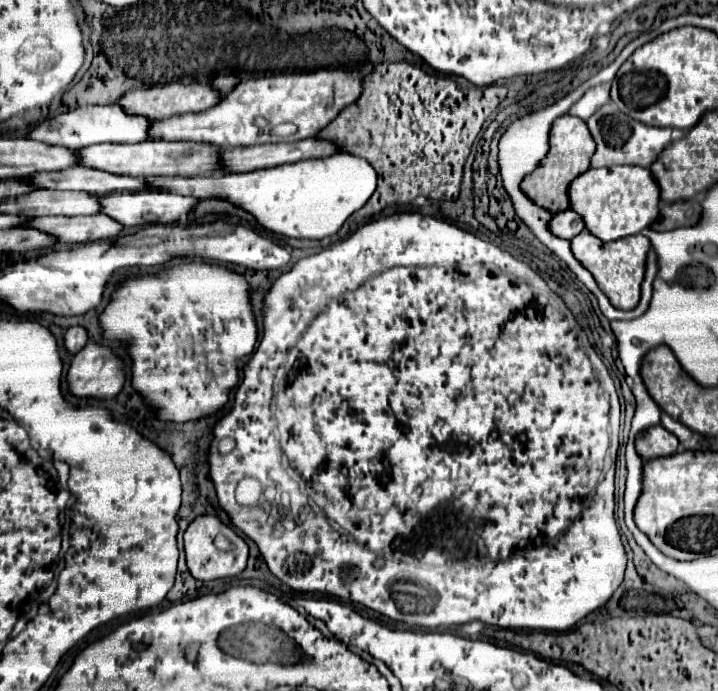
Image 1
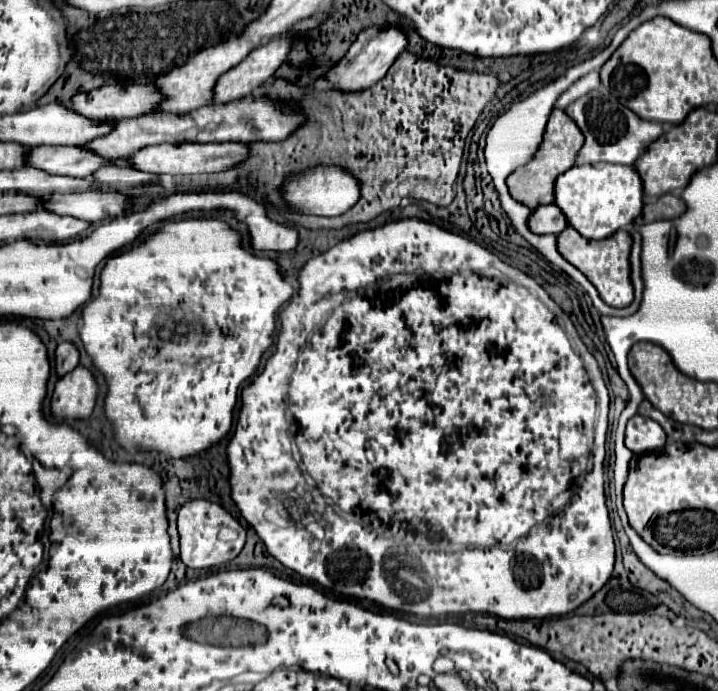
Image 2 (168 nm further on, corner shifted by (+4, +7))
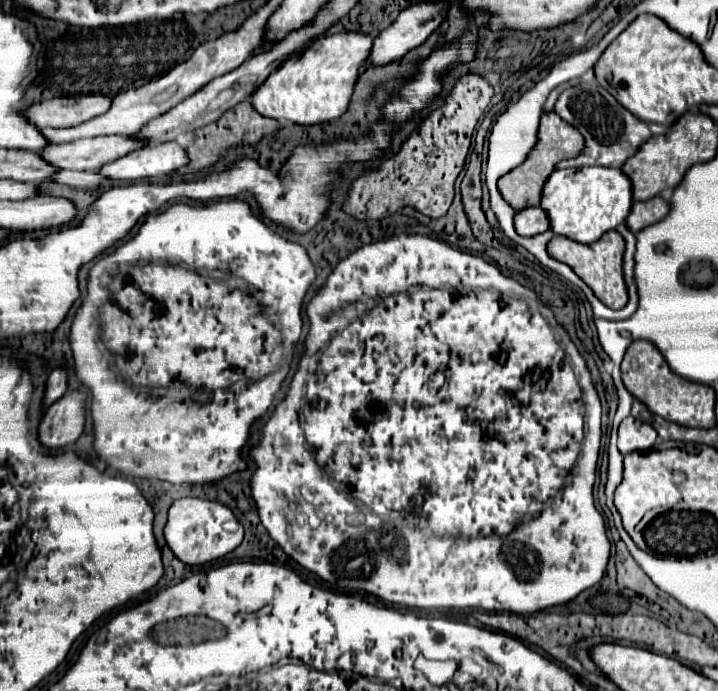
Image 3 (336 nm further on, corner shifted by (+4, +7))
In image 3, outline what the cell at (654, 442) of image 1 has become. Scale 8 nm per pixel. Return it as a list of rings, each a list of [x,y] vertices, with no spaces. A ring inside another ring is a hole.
[[[628,416],[626,420],[622,420],[620,428],[618,428],[618,450],[622,454],[628,452],[644,452],[650,450],[656,442],[656,430],[642,420],[636,420],[632,416]]]

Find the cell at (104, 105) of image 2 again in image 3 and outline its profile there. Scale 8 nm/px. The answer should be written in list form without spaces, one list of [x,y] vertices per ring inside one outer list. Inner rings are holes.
[[[82,94],[82,96],[58,96],[52,100],[44,100],[34,104],[26,116],[28,120],[36,120],[40,130],[46,126],[52,128],[70,128],[92,120],[112,106],[112,98],[104,94]]]

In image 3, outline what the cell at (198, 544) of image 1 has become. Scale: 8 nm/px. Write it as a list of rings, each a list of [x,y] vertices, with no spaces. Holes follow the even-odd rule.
[[[180,498],[168,510],[168,524],[164,528],[166,542],[174,556],[184,564],[196,566],[230,554],[242,544],[244,528],[230,508],[202,498]]]

